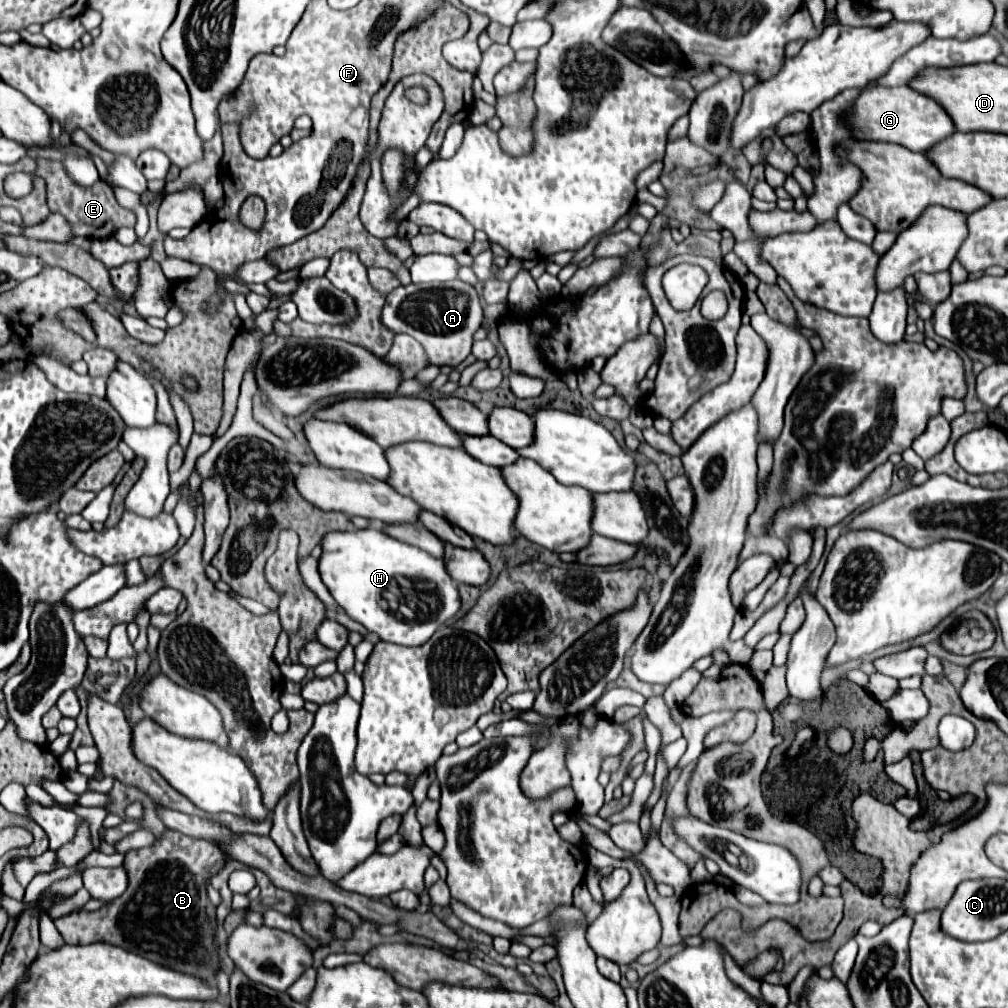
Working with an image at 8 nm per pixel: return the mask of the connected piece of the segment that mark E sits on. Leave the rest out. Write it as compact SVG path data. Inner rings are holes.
M37 159L35 173L43 177L47 183L47 205L51 213L61 213L71 223L73 235L87 237L87 239L107 239L115 235L117 229L121 227L135 227L135 221L137 221L135 213L117 203L113 189L105 181L99 181L89 189L79 187L71 183L71 179L65 175L59 161L49 161L49 159Z

